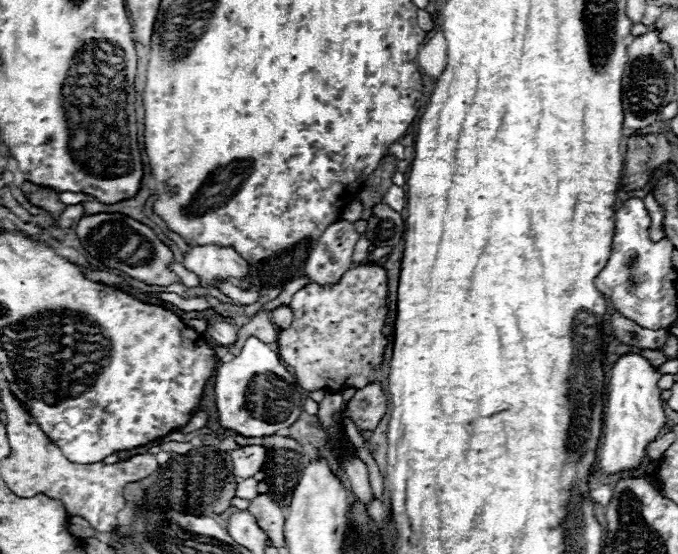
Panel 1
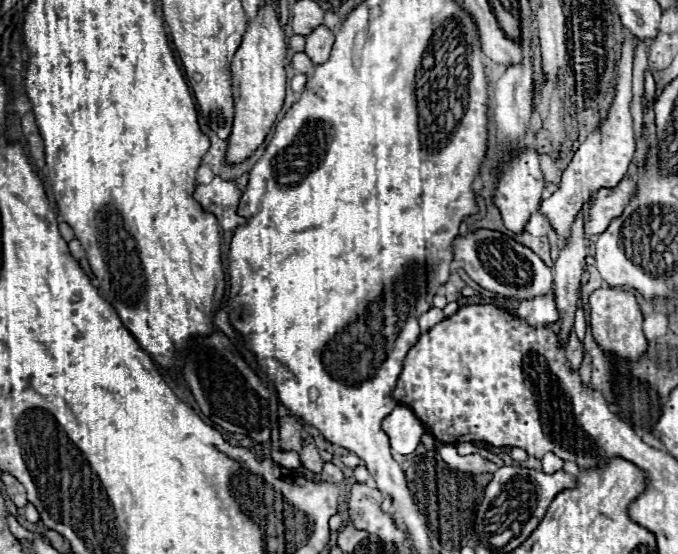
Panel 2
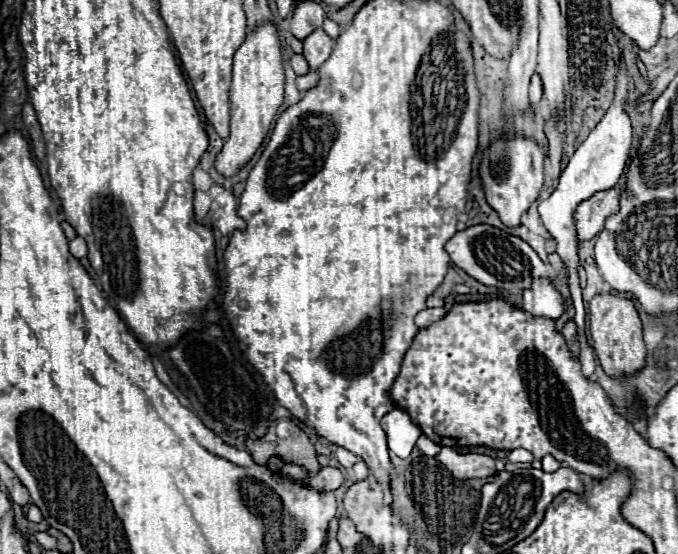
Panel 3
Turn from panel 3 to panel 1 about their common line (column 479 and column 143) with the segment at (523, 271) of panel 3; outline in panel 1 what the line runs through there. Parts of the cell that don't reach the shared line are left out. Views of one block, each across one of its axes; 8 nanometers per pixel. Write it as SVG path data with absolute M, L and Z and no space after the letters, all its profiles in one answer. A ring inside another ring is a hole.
M100 212L100 214L86 214L76 224L76 234L82 242L82 248L102 264L122 270L132 278L138 278L146 284L168 286L178 280L176 274L168 270L168 264L174 260L172 250L158 240L158 236L144 224L132 220L126 214L118 212Z

